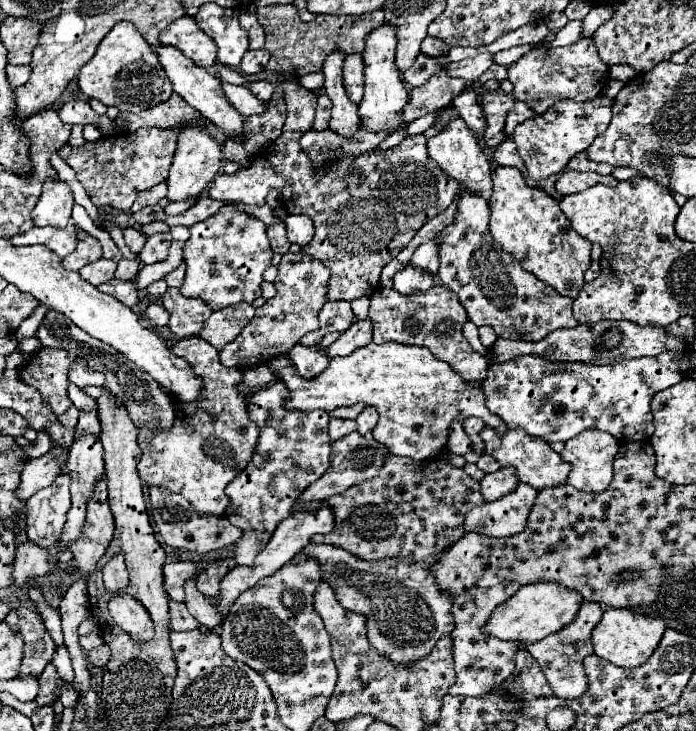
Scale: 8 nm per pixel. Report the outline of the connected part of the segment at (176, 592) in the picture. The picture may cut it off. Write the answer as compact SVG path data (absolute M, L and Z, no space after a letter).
M170 562L164 564L164 588L174 602L184 602L184 584L188 580L196 580L200 572L200 564L186 562Z

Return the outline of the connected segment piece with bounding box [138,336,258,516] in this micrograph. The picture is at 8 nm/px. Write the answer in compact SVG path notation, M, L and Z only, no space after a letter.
M200 336L184 338L172 346L176 356L188 360L198 376L204 376L204 408L184 408L176 404L176 422L168 432L138 430L142 460L138 474L146 486L166 488L182 494L200 516L224 516L230 498L224 488L252 460L258 428L248 418L246 396L240 390L242 370L220 364L218 350Z

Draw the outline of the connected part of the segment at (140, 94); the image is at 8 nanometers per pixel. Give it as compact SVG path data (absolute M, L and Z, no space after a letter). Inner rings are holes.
M118 22L106 34L94 58L82 66L78 74L78 86L88 98L100 100L104 106L116 106L124 112L142 112L144 108L166 102L172 94L172 84L156 54L150 50L140 32L136 32L136 28L128 22Z

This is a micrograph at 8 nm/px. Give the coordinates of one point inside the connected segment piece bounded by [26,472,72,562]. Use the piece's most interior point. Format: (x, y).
(47, 509)

